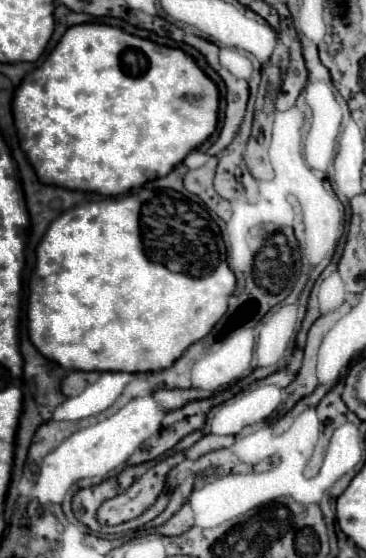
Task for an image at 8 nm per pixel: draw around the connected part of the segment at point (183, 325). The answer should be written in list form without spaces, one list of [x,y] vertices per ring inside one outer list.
[[[141,188],[123,194],[119,198],[105,198],[99,202],[79,204],[67,212],[63,212],[45,232],[39,248],[37,262],[30,278],[29,288],[29,338],[35,348],[45,354],[45,358],[55,360],[57,364],[71,370],[125,370],[125,372],[157,372],[169,368],[193,342],[201,340],[211,332],[217,320],[227,312],[227,300],[235,292],[235,274],[227,266],[225,244],[221,238],[221,230],[217,222],[211,218],[205,206],[185,198],[175,190],[151,190]]]

